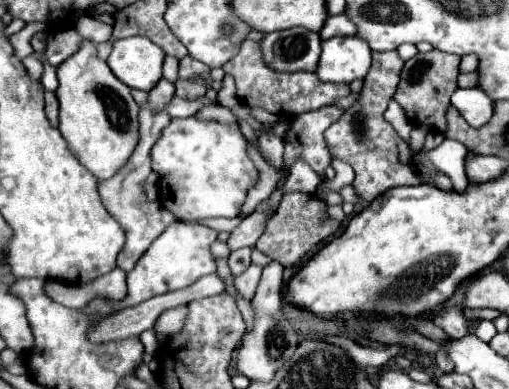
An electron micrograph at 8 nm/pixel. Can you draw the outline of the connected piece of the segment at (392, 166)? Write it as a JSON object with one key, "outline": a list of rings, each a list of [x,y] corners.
{"outline":[[[373,52],[373,64],[365,78],[359,100],[343,114],[343,120],[335,122],[325,132],[325,142],[331,156],[345,160],[355,170],[353,188],[357,196],[367,202],[373,202],[377,196],[395,186],[415,186],[429,182],[415,172],[409,146],[383,118],[383,112],[387,110],[387,104],[399,84],[403,64],[405,62],[399,58],[397,52]]]}

